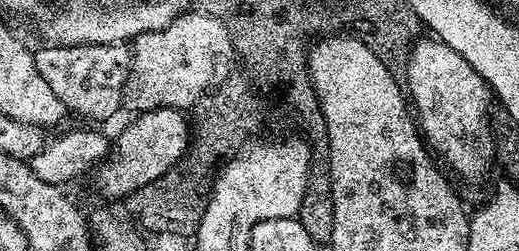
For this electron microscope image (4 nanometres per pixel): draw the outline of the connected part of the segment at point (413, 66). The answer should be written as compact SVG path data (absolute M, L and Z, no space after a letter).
M429 40L414 41L406 61L404 85L425 144L439 158L442 156L460 176L474 181L484 176L490 164L493 166L496 161L494 131L490 128L490 86L471 67L468 59L456 55L452 47L440 40Z

